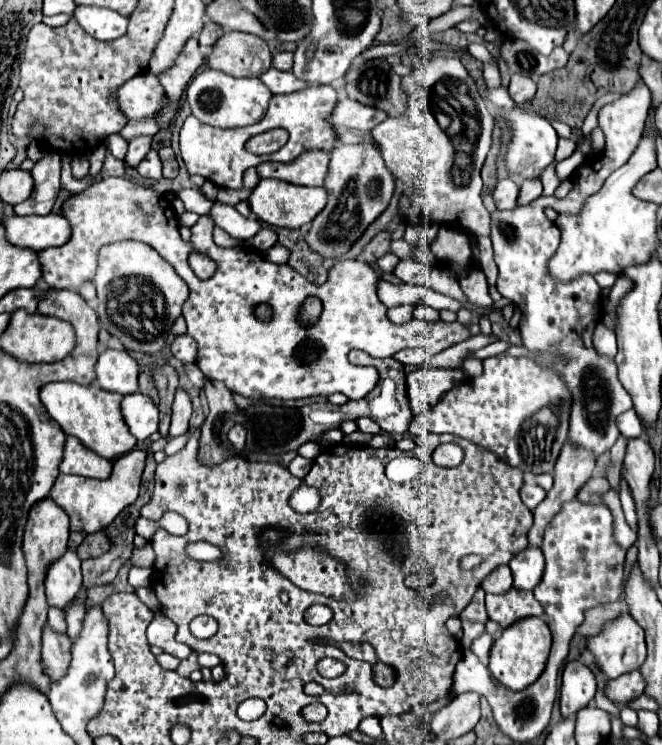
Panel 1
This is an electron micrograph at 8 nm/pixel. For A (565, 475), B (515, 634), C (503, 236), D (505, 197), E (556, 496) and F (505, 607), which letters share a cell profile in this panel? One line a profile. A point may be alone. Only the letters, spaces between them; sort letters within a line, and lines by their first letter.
A E
B
C
D
F

